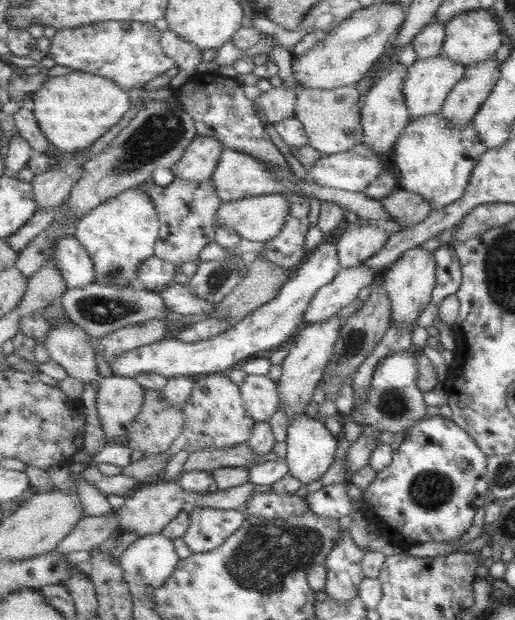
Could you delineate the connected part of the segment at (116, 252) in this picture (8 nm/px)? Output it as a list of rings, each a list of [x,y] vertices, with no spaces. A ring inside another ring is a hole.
[[[132,188],[86,213],[76,227],[75,237],[94,261],[98,274],[95,282],[121,288],[138,285],[140,265],[155,254],[161,222],[152,196],[141,188]]]

